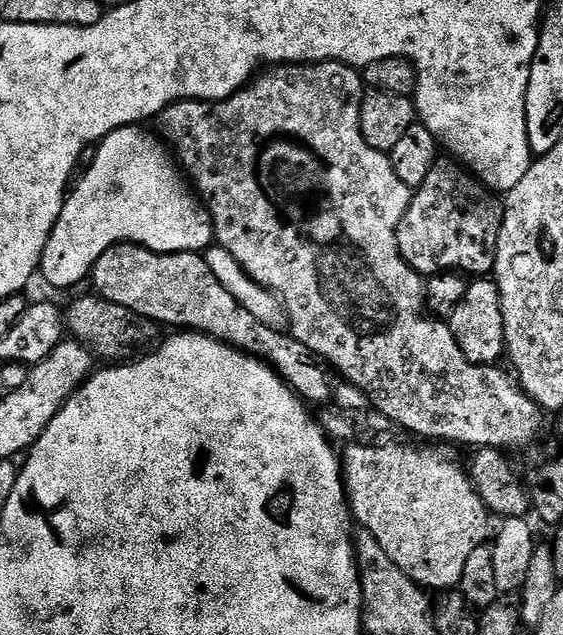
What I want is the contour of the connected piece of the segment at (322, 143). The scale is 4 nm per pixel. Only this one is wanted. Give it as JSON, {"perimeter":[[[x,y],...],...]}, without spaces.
{"perimeter":[[[346,63],[272,65],[261,70],[251,82],[234,92],[229,99],[213,103],[185,99],[182,103],[172,103],[158,116],[161,131],[159,134],[163,142],[174,152],[179,166],[186,172],[195,194],[208,208],[215,242],[222,249],[226,249],[226,253],[230,253],[230,257],[234,257],[238,265],[242,265],[242,269],[255,283],[280,298],[284,304],[286,323],[292,336],[302,341],[302,345],[314,349],[314,353],[318,353],[318,357],[326,360],[329,368],[339,378],[358,385],[358,389],[366,393],[373,408],[390,417],[400,431],[421,435],[424,438],[421,440],[424,441],[439,441],[444,445],[465,443],[468,449],[492,447],[496,451],[505,453],[524,451],[527,447],[535,445],[536,438],[544,427],[545,412],[524,393],[524,390],[518,386],[517,380],[507,370],[499,371],[501,368],[496,365],[483,367],[466,361],[462,349],[458,349],[458,341],[454,341],[454,333],[449,329],[447,322],[425,314],[425,280],[401,257],[396,240],[396,230],[410,205],[414,191],[413,188],[402,185],[402,181],[398,181],[398,173],[394,173],[394,165],[385,152],[370,149],[370,145],[366,145],[366,137],[362,137],[360,128],[360,110],[365,94],[366,88],[361,72]]]}

